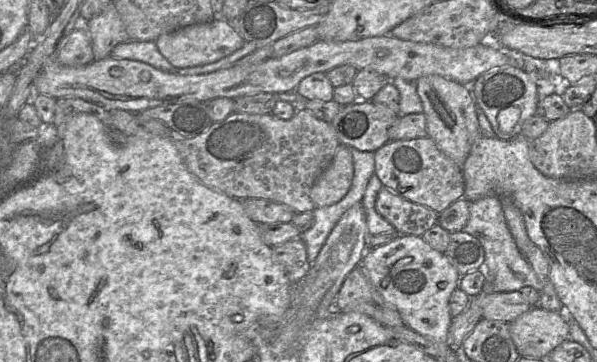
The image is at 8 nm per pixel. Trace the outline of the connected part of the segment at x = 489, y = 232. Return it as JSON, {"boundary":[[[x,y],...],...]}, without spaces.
{"boundary":[[[489,196],[470,202],[470,218],[463,231],[476,237],[484,248],[485,261],[480,269],[485,276],[488,290],[511,292],[520,291],[523,287],[530,286],[541,292],[542,283],[529,262],[520,252],[507,225],[502,204],[498,197]]]}

